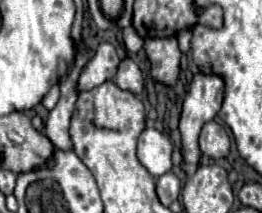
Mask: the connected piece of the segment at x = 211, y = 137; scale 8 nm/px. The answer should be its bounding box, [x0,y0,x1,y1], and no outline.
[200,121,230,159]

